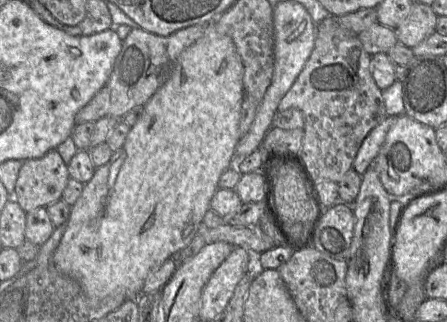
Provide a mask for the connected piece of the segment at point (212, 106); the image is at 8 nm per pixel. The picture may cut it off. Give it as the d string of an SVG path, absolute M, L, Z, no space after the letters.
M215 21L209 22L203 36L182 51L171 76L142 106L142 114L131 127L123 146L113 152L105 165L96 168L91 180L84 184L80 197L71 206L65 231L53 255L53 262L60 272L80 284L87 297L102 299L111 294L123 293L127 299L137 298L143 293L142 289L150 272L174 254L180 254L197 235L206 212L211 209L211 199L219 189L218 182L221 174L229 167L235 166L235 148L241 138L239 123L244 99L243 75L244 65L234 41L217 30Z

